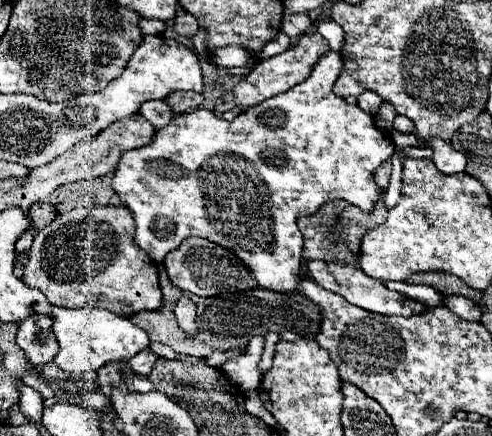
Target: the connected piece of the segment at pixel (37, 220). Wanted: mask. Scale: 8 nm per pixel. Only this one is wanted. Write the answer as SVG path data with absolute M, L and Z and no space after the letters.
M35 203L29 207L29 217L35 229L43 229L55 219L55 207L47 203Z

